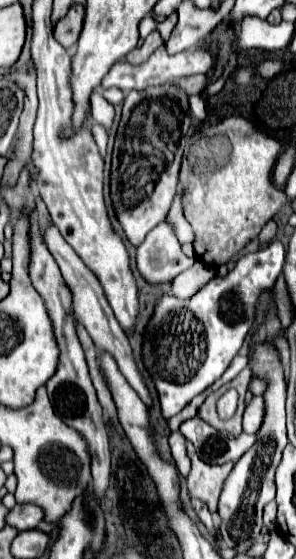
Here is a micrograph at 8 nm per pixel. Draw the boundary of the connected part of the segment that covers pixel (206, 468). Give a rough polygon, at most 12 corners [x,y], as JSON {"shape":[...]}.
{"shape":[[192,442],[192,470],[186,480],[190,498],[200,498],[218,518],[218,498],[234,462],[210,466]]}

